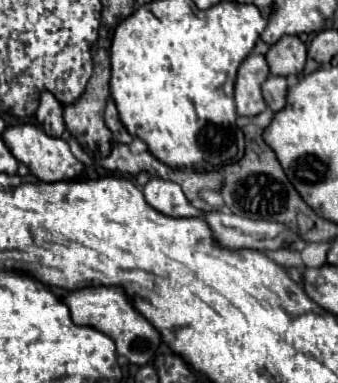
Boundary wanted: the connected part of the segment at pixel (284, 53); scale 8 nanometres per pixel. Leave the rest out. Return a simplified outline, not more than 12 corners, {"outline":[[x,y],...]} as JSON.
{"outline":[[283,37],[265,55],[271,75],[301,75],[305,43]]}

